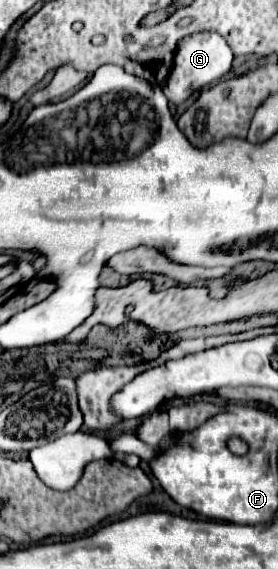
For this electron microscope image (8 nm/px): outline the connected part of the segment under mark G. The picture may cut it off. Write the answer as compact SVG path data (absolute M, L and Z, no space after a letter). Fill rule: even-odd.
M200 31L200 33L188 35L186 39L178 41L172 71L170 71L168 79L164 83L160 83L160 87L172 103L182 103L194 91L198 91L204 85L210 85L210 83L218 81L222 75L226 75L230 71L232 57L234 55L232 55L232 49L228 47L226 39L222 39L222 35L218 35L216 31Z

